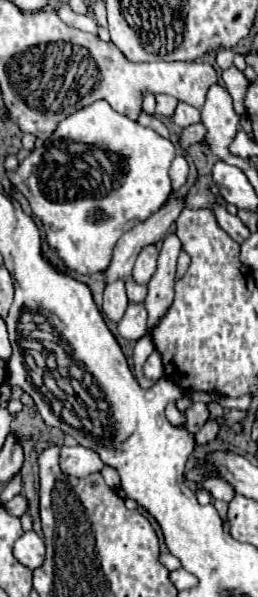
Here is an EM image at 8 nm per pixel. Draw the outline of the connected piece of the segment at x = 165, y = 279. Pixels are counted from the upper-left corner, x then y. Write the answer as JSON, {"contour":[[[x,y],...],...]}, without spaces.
{"contour":[[[171,232],[165,238],[163,248],[159,252],[157,272],[149,280],[149,294],[145,298],[145,308],[149,314],[149,332],[161,320],[161,316],[169,310],[169,306],[173,304],[175,266],[177,266],[179,252],[181,252],[181,242],[175,236],[175,232]]]}

